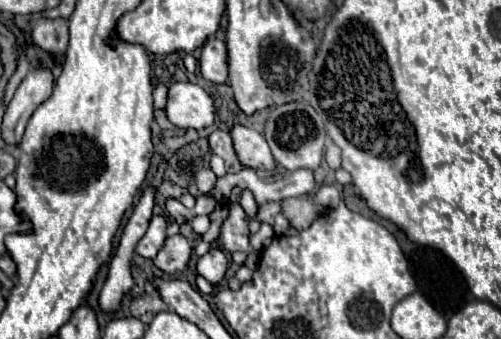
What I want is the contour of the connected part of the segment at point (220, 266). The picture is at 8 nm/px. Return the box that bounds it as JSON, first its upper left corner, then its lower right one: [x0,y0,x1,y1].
[196,248,228,284]

